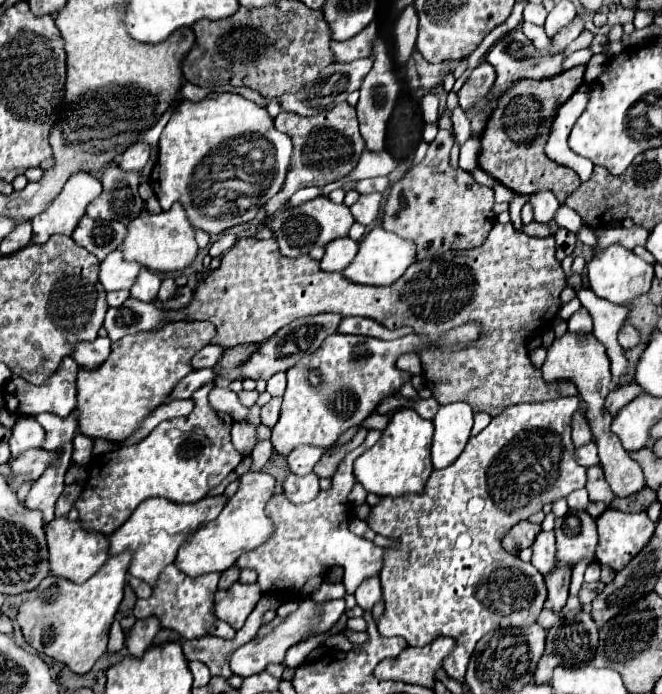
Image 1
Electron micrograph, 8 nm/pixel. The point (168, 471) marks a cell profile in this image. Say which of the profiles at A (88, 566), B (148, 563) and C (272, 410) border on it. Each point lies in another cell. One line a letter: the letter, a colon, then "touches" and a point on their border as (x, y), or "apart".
A: touches (89, 530)
B: touches (152, 497)
C: apart

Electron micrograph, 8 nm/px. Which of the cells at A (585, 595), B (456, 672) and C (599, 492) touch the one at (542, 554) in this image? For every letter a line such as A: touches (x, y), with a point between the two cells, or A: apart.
A: apart
B: touches (537, 568)
C: apart

